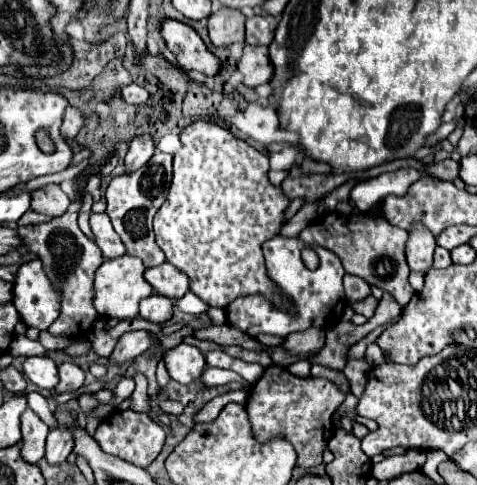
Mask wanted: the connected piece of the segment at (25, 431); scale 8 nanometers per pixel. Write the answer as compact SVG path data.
M32 409L24 411L22 417L22 459L28 463L38 463L44 457L44 441L48 435L48 425L32 413Z

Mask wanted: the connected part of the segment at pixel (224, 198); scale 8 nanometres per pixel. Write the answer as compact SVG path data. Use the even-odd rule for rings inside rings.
M196 121L188 125L180 133L180 141L182 147L174 155L174 177L169 193L162 209L154 217L156 243L164 251L166 261L190 277L190 291L210 307L224 309L236 297L260 293L276 307L294 309L290 299L280 293L264 267L262 243L278 235L284 223L284 209L290 203L282 189L268 181L268 157L212 121Z

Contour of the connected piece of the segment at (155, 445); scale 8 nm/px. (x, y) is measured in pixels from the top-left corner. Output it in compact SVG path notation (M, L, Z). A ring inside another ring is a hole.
M120 409L110 413L110 417L104 419L96 429L96 441L106 453L122 457L124 461L130 461L138 467L148 467L156 459L156 455L164 445L164 437L166 437L164 427L158 421L150 419L148 413L120 411Z

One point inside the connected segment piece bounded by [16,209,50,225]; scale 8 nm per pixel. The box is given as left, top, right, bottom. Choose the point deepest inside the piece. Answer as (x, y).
(30, 217)

